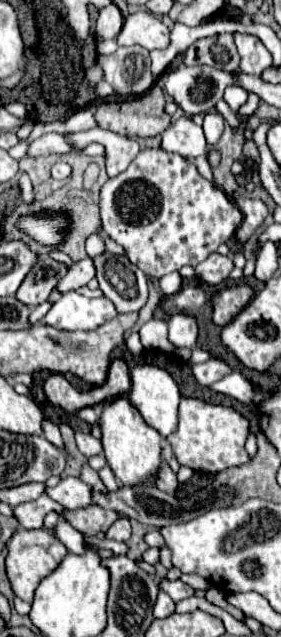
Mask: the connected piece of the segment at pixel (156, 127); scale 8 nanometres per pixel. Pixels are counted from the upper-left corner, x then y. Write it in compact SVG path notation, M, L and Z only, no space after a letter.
M156 85L134 101L98 105L96 121L102 129L126 137L154 137L172 123L164 111L164 91Z

